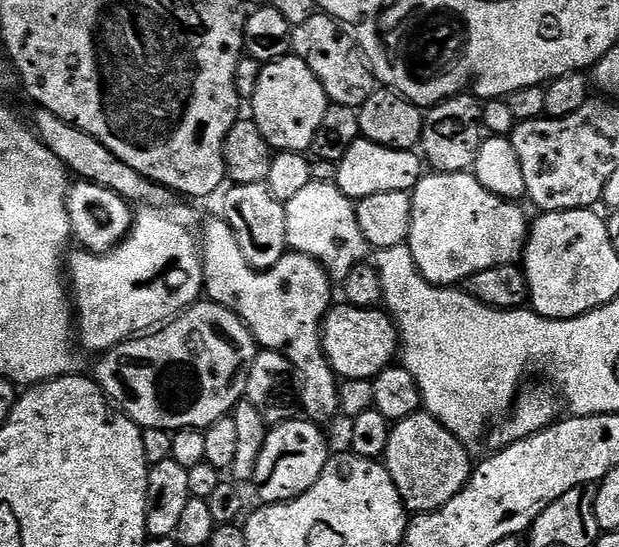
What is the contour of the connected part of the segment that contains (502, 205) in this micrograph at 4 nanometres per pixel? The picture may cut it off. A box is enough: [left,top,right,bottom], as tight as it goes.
[408,173,531,288]

